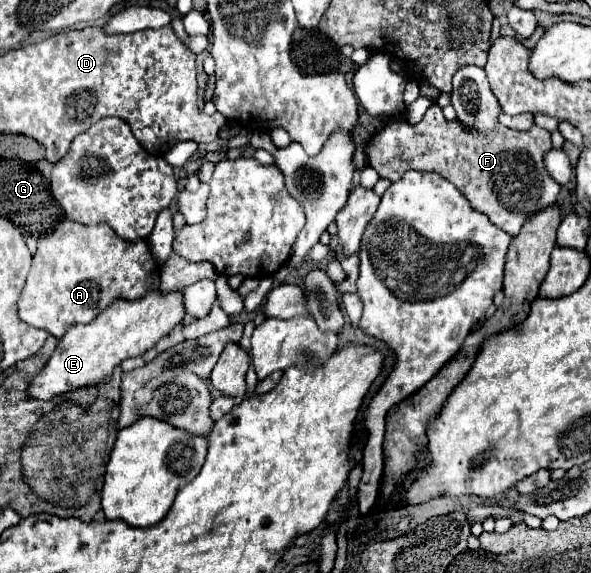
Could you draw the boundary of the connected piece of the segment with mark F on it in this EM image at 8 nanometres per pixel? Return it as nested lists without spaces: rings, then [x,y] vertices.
[[[439,105],[431,107],[429,119],[431,119],[429,127],[423,127],[423,119],[417,125],[409,125],[407,121],[391,121],[385,125],[383,131],[379,131],[369,141],[365,153],[367,153],[369,165],[379,171],[379,177],[397,181],[409,169],[439,173],[449,183],[453,183],[457,187],[457,191],[461,191],[467,197],[467,201],[471,203],[473,209],[487,215],[491,223],[495,223],[499,229],[507,231],[509,235],[517,235],[521,225],[531,215],[535,215],[543,207],[557,201],[559,185],[549,177],[545,163],[543,163],[543,155],[551,149],[551,135],[547,129],[533,125],[529,131],[513,131],[513,129],[507,129],[501,125],[491,135],[481,137],[475,131],[467,131],[459,121],[447,121],[443,117],[443,111]]]

